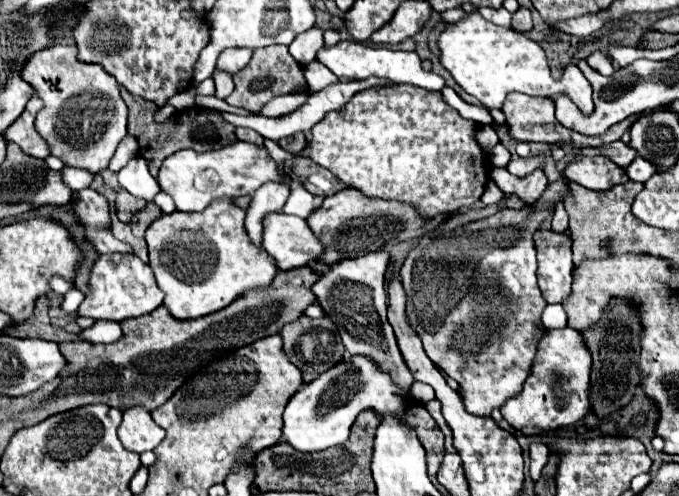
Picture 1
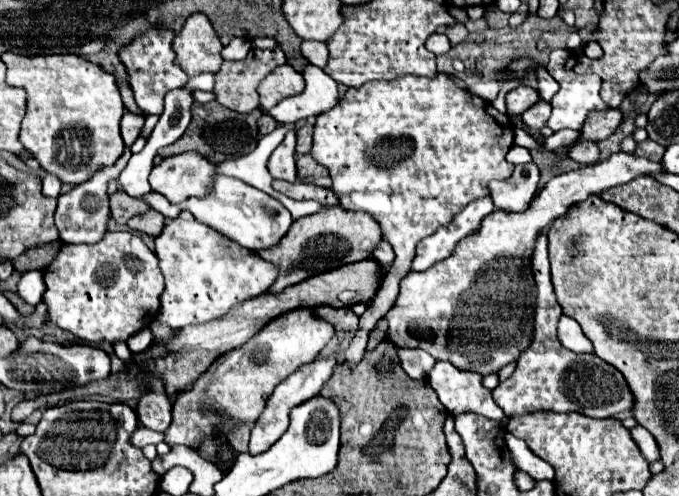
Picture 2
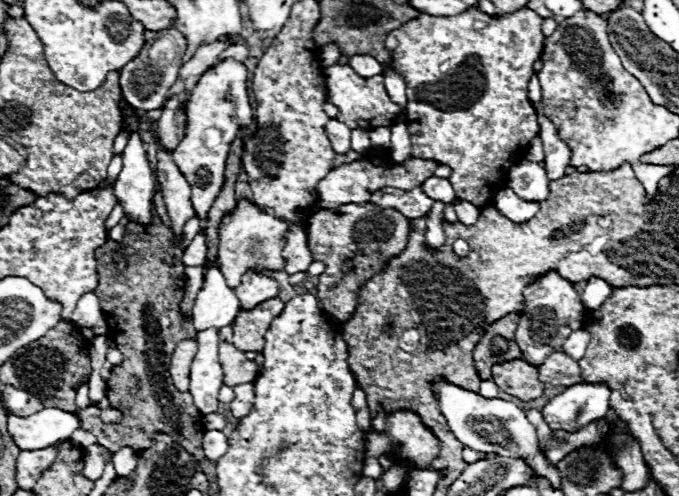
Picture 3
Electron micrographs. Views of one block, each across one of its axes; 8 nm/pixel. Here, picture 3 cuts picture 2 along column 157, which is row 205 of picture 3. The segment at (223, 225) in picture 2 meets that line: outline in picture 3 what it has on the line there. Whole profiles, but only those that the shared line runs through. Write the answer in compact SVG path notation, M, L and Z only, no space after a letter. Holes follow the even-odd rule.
M234 58L222 60L218 66L202 74L186 104L186 130L182 142L174 150L174 162L190 184L192 206L202 220L208 218L208 210L224 184L224 164L238 128L252 122L246 82L248 70L242 62Z

